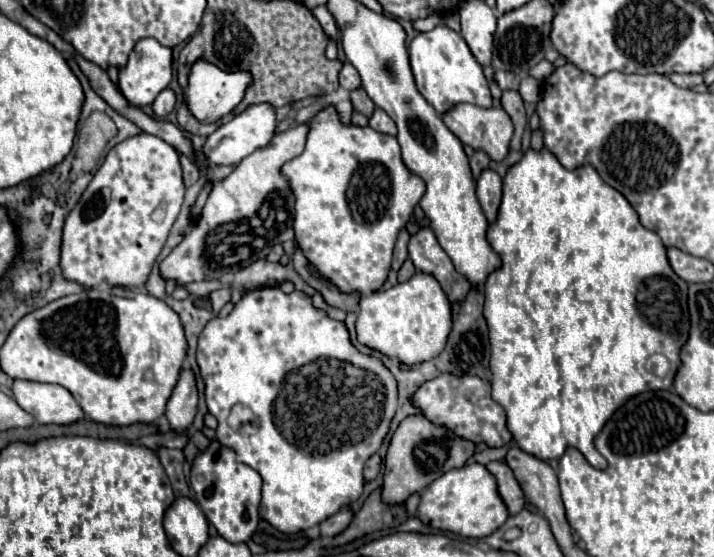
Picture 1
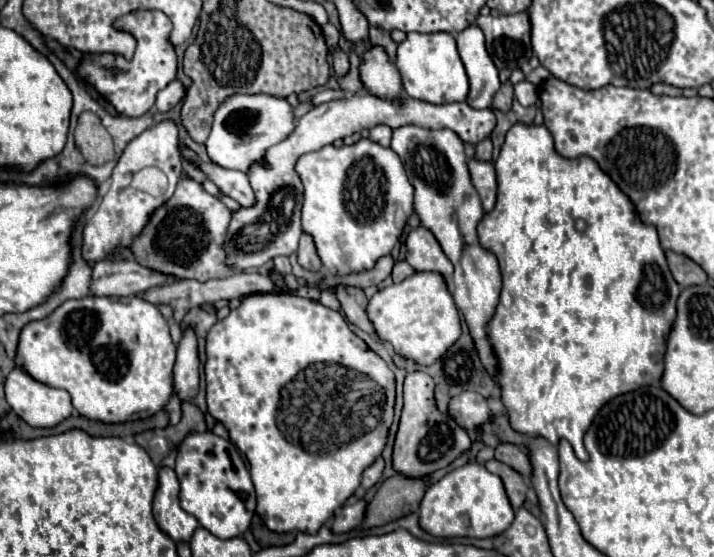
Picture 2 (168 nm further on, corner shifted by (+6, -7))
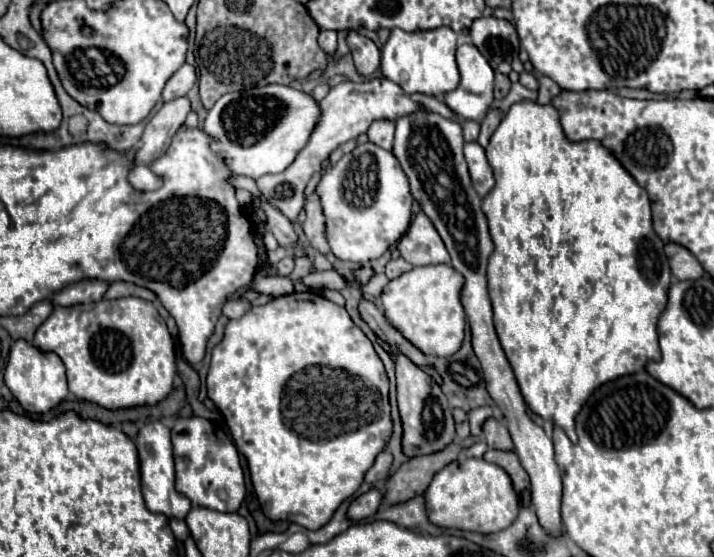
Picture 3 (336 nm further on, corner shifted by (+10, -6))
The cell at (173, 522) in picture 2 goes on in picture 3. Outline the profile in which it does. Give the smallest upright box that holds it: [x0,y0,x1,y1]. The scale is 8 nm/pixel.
[136,421,192,519]

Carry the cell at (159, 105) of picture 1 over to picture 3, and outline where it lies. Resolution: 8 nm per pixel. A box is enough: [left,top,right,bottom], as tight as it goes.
[162,63,196,101]

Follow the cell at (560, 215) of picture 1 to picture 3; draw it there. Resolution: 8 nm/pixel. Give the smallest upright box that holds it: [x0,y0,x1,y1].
[482,101,672,443]

